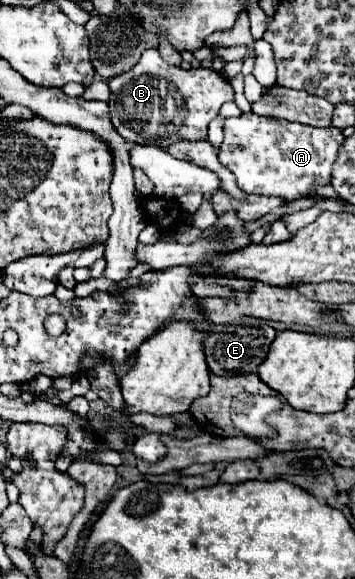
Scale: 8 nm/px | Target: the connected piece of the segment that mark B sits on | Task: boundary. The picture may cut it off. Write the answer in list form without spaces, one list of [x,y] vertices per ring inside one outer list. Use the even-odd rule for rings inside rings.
[[[151,48],[151,50],[145,50],[145,54],[141,56],[139,64],[133,66],[133,70],[109,80],[109,102],[107,104],[109,104],[109,118],[113,120],[113,128],[125,140],[135,142],[135,144],[143,144],[143,146],[153,142],[153,146],[169,148],[179,138],[191,140],[191,142],[205,140],[209,122],[219,114],[219,108],[229,100],[233,100],[233,88],[219,72],[215,72],[213,68],[209,68],[209,70],[205,70],[205,68],[183,70],[181,66],[167,64],[159,56],[159,52],[155,48]],[[179,94],[181,94],[181,126],[179,126]]]

